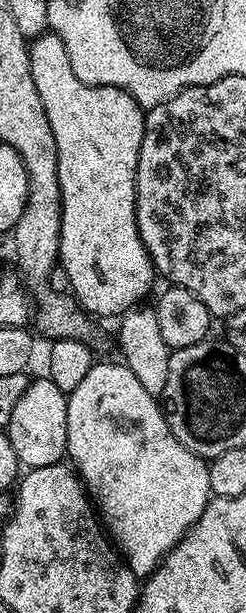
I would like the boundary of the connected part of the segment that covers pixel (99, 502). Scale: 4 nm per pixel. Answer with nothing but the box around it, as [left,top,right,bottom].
[67,374,212,578]

